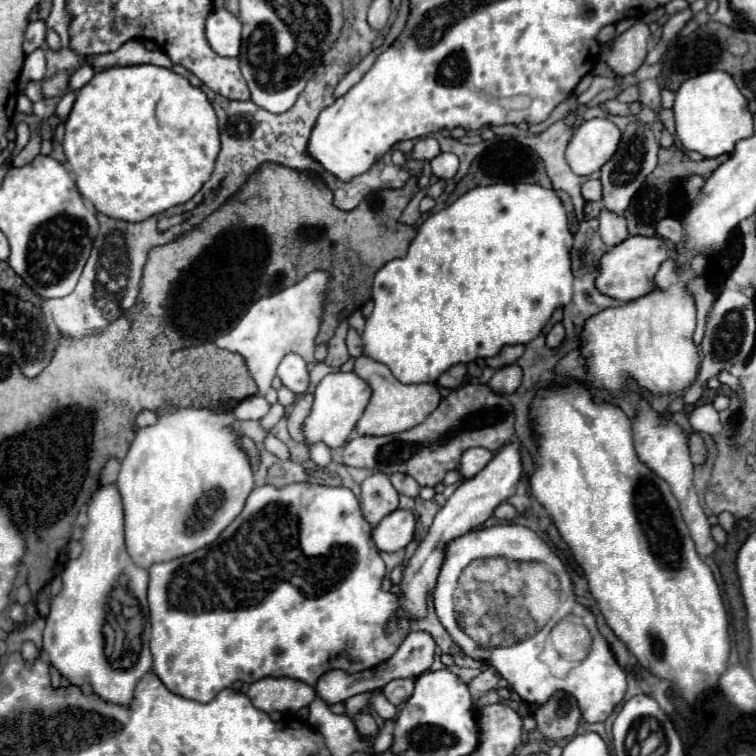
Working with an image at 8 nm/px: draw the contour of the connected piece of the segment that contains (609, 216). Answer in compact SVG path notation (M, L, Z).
M603 209L601 215L599 215L599 223L601 223L601 225L599 225L601 239L603 239L603 243L605 243L609 249L615 247L615 245L619 245L623 239L629 237L623 215L617 215L617 213L611 213L611 211Z

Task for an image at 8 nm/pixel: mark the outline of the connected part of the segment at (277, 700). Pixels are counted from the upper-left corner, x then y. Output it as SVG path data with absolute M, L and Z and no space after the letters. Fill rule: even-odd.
M265 677L251 683L247 695L253 705L265 713L299 711L301 707L307 707L313 701L315 689L297 679Z

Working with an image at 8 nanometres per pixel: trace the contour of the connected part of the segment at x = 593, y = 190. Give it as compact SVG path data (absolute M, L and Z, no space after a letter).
M589 179L581 187L581 193L583 193L585 201L601 201L601 183L597 179Z

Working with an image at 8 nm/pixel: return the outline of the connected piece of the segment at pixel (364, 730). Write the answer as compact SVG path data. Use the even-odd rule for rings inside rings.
M357 713L357 715L353 715L351 719L355 721L359 733L365 735L365 737L375 737L375 733L379 731L379 729L377 729L377 723L375 723L375 719L373 719L371 713Z

